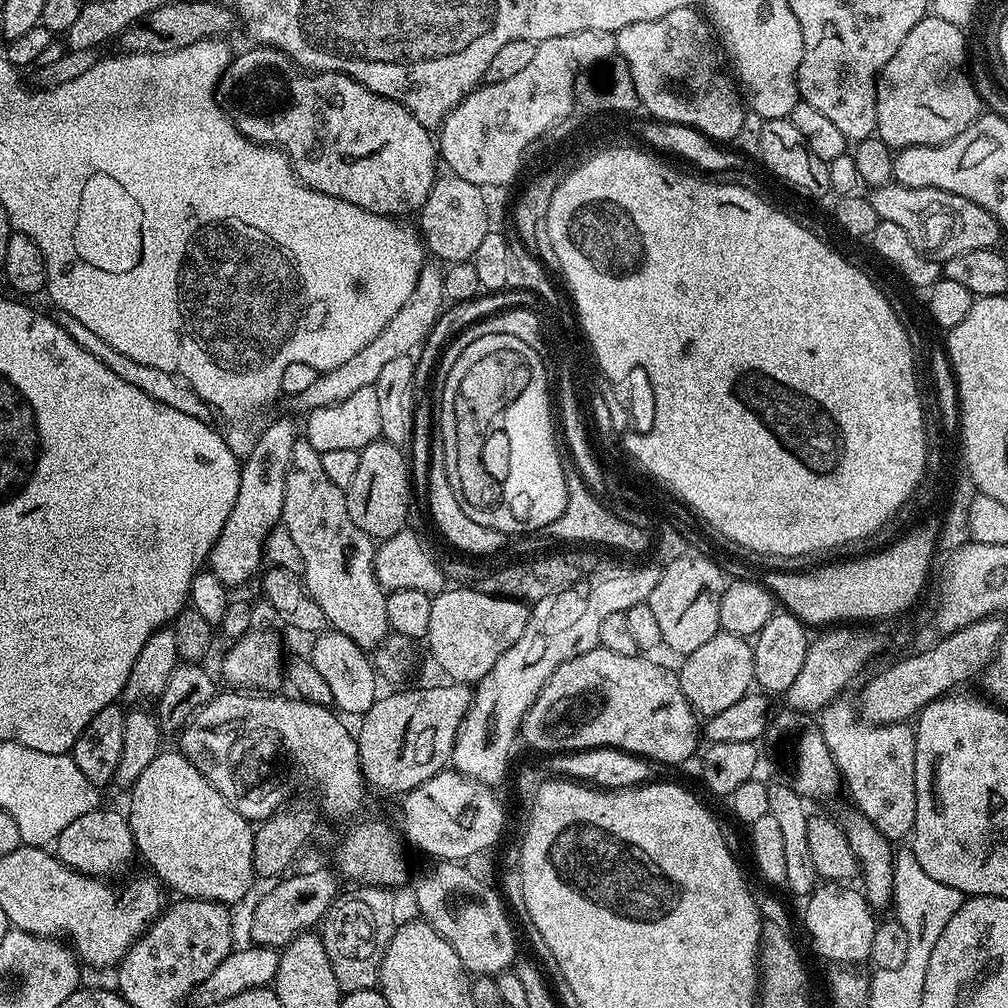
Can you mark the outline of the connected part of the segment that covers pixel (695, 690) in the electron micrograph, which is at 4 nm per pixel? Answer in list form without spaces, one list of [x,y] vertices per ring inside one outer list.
[[[723,630],[710,638],[710,642],[698,646],[698,650],[683,657],[681,664],[684,665],[678,668],[678,675],[682,694],[686,694],[692,709],[704,718],[722,714],[722,710],[734,706],[738,698],[748,695],[756,679],[752,644],[745,637]]]

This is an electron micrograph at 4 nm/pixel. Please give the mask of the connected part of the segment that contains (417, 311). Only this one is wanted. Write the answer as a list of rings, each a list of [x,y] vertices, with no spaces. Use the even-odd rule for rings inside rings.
[[[425,263],[424,269],[420,271],[414,294],[410,294],[406,306],[402,306],[402,310],[398,310],[398,314],[394,314],[394,318],[390,318],[390,322],[386,322],[386,326],[382,326],[378,335],[366,342],[366,346],[362,346],[362,350],[358,350],[354,358],[342,362],[342,366],[334,366],[334,370],[317,375],[316,380],[294,398],[294,404],[304,408],[305,413],[322,406],[334,406],[334,402],[350,398],[350,394],[362,390],[362,386],[375,385],[378,374],[382,374],[382,369],[393,358],[409,355],[413,350],[419,349],[446,304],[442,290],[443,277],[444,268],[439,263]]]

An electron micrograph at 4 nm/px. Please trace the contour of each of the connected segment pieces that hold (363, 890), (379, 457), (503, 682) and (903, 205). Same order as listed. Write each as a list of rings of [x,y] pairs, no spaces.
[[[356,886],[353,892],[341,891],[322,921],[322,939],[326,946],[326,954],[330,958],[330,966],[334,966],[334,978],[338,978],[341,993],[354,990],[376,988],[380,979],[380,963],[388,949],[390,938],[396,933],[396,900],[387,887]]]
[[[383,438],[370,442],[359,451],[354,482],[346,489],[346,506],[358,530],[383,542],[405,531],[408,507],[412,504],[412,480],[408,477],[408,460],[401,449]]]
[[[605,566],[598,582],[589,582],[579,588],[565,590],[562,594],[551,595],[535,601],[531,605],[526,622],[526,630],[522,630],[522,638],[490,666],[490,674],[486,674],[474,686],[472,705],[460,723],[460,732],[456,735],[456,741],[452,747],[451,767],[455,771],[480,784],[497,786],[504,780],[508,772],[508,755],[512,752],[512,743],[517,743],[520,734],[520,723],[524,715],[530,710],[530,706],[536,700],[536,695],[546,686],[546,682],[570,658],[574,658],[583,652],[594,650],[598,646],[596,635],[598,626],[606,619],[606,614],[618,614],[630,610],[630,606],[638,606],[650,598],[654,586],[658,586],[658,578],[661,574],[659,567],[654,568],[612,568]]]
[[[893,182],[871,189],[870,199],[881,221],[894,222],[894,226],[906,230],[910,242],[937,262],[954,258],[954,254],[966,254],[966,250],[996,248],[999,245],[1002,235],[1000,224],[990,213],[982,210],[982,206],[958,194]]]

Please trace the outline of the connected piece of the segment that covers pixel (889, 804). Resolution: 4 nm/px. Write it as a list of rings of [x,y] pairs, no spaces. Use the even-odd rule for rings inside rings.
[[[837,698],[832,701],[832,703],[827,704],[824,709],[819,713],[818,723],[820,726],[820,732],[824,736],[824,741],[826,746],[830,750],[830,754],[834,758],[836,763],[836,769],[840,772],[840,779],[842,781],[843,787],[848,788],[848,796],[853,800],[855,811],[861,812],[863,816],[877,828],[883,836],[888,837],[889,841],[897,842],[909,835],[911,833],[912,827],[914,826],[914,814],[916,813],[916,787],[914,786],[914,762],[916,761],[916,733],[907,723],[903,724],[869,724],[863,719],[856,717],[854,711],[854,704],[845,698]]]

